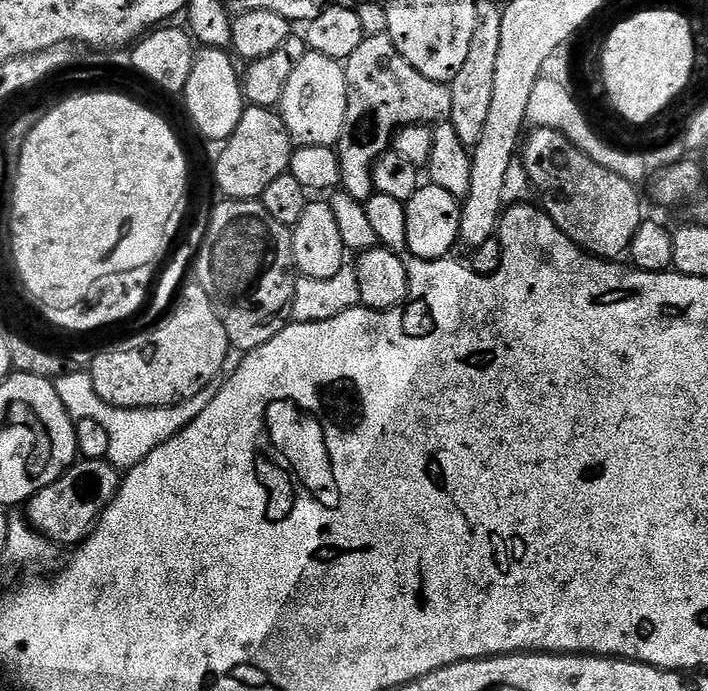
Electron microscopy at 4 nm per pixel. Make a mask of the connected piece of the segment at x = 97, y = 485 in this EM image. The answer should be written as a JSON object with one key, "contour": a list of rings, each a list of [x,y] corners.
{"contour":[[[108,458],[77,459],[68,471],[63,472],[54,482],[50,482],[50,486],[38,490],[38,494],[31,496],[26,505],[26,519],[30,527],[53,545],[79,545],[92,531],[100,515],[104,513],[104,508],[120,488],[121,469],[116,469],[110,461]]]}

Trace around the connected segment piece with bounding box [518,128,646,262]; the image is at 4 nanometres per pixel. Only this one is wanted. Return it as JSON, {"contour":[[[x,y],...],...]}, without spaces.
{"contour":[[[532,128],[518,152],[528,181],[548,217],[585,252],[602,260],[616,262],[629,251],[634,234],[638,234],[646,213],[640,209],[637,185],[631,180],[598,166],[594,158],[582,154],[558,130]]]}

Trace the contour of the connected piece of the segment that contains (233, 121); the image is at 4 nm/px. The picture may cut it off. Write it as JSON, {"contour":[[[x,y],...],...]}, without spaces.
{"contour":[[[199,47],[182,93],[186,110],[197,130],[217,144],[229,139],[246,107],[238,70],[236,72],[229,57],[231,55],[225,49]]]}

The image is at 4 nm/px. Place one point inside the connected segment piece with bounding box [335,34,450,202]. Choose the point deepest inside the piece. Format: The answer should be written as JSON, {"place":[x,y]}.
{"place":[385,94]}

